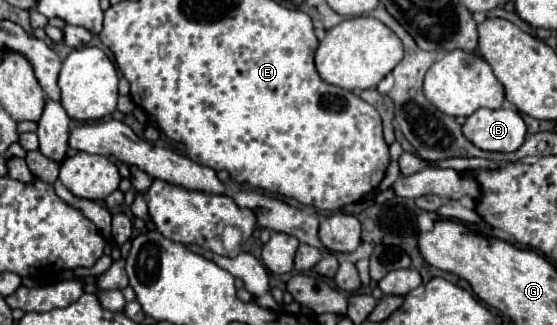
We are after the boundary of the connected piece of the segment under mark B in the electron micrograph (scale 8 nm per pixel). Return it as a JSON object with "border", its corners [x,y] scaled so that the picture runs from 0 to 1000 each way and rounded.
{"border":[[[856,335],[831,378],[831,415],[867,465],[928,465],[946,385],[925,335]]]}

